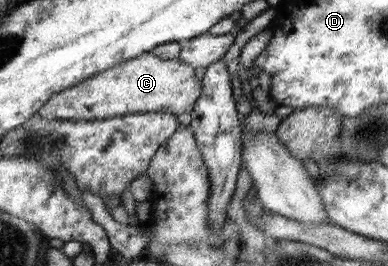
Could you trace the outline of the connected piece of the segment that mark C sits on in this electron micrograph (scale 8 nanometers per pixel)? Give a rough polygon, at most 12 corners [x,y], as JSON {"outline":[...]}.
{"outline":[[145,53],[54,94],[45,120],[191,113],[202,93],[179,57]]}

